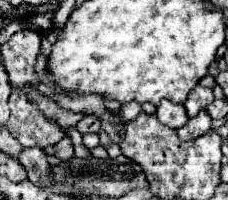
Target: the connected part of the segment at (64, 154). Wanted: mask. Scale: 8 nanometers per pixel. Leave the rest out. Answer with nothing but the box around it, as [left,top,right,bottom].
[44,138,74,160]

